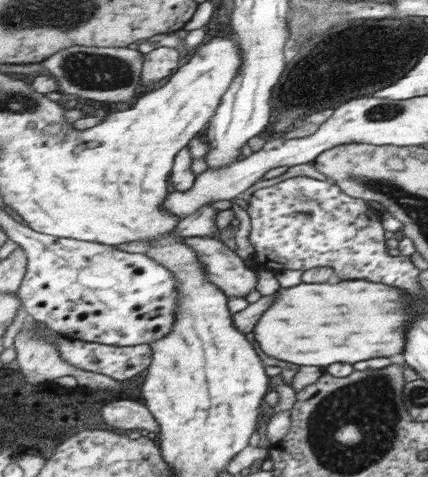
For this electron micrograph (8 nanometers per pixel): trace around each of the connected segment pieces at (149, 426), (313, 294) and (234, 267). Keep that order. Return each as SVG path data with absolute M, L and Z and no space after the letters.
M120 399L110 402L101 408L101 414L115 429L132 430L134 433L142 429L156 435L161 432L161 426L149 408L134 400Z
M367 280L338 284L298 284L280 288L276 302L260 316L254 338L270 358L298 366L330 366L334 362L356 364L368 358L392 356L404 350L404 332L410 318L399 288Z
M187 237L185 243L193 247L197 259L203 266L205 278L223 290L226 295L246 297L246 294L250 294L256 288L256 274L252 270L248 270L242 262L242 258L236 256L235 252L230 252L226 248L226 244L222 244L220 240L214 240L214 237Z

